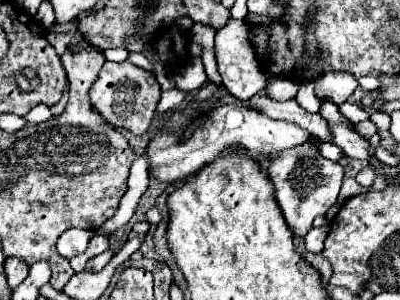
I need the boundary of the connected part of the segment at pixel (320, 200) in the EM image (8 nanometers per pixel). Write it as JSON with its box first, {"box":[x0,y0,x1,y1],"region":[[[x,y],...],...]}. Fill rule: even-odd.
{"box":[269,136,345,238],"region":[[[311,136],[307,142],[297,144],[289,150],[271,154],[269,178],[275,186],[275,200],[293,232],[295,238],[305,238],[313,228],[317,216],[325,216],[327,210],[337,202],[337,194],[345,176],[345,168],[339,162],[327,160],[319,152],[321,140]]]}

